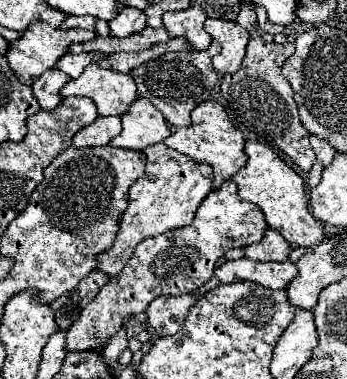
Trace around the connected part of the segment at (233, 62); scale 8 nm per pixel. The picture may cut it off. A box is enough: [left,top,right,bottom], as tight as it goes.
[204,18,250,74]

